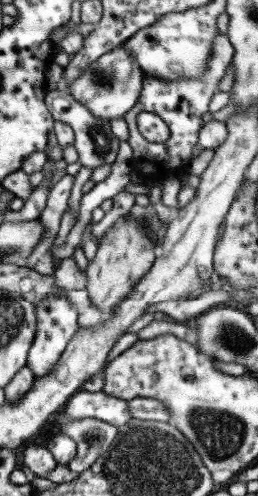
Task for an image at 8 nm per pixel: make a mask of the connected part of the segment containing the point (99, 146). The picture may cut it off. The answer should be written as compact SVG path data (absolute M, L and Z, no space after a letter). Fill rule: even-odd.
M61 89L46 92L44 99L53 120L61 121L72 128L75 139L73 146L78 153L81 166L89 167L92 171L99 171L101 165L113 165L118 155L120 141L111 132L110 121L89 115L87 107L83 107L79 101L75 101L71 95Z

